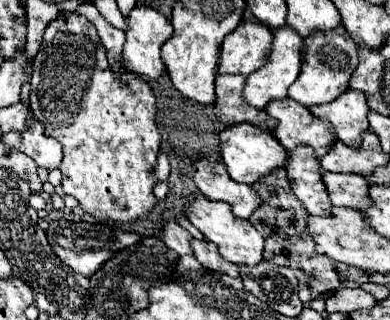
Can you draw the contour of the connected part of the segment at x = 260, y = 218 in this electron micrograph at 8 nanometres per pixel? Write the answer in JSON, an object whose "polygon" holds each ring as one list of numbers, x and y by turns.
{"polygon":[[273,169,271,173,263,175,261,181,253,183,253,189,261,197,261,205,257,211,251,213,249,223,265,237,265,259,273,261,275,265,289,267,295,271,295,277,299,279,299,299,303,303,309,303,325,291,337,291,343,287,361,287,369,281,369,275,361,269,353,269,347,265,341,265,325,255,319,255,313,249,313,241,305,237,305,207,293,197,293,191,289,189,289,179,285,169]]}

